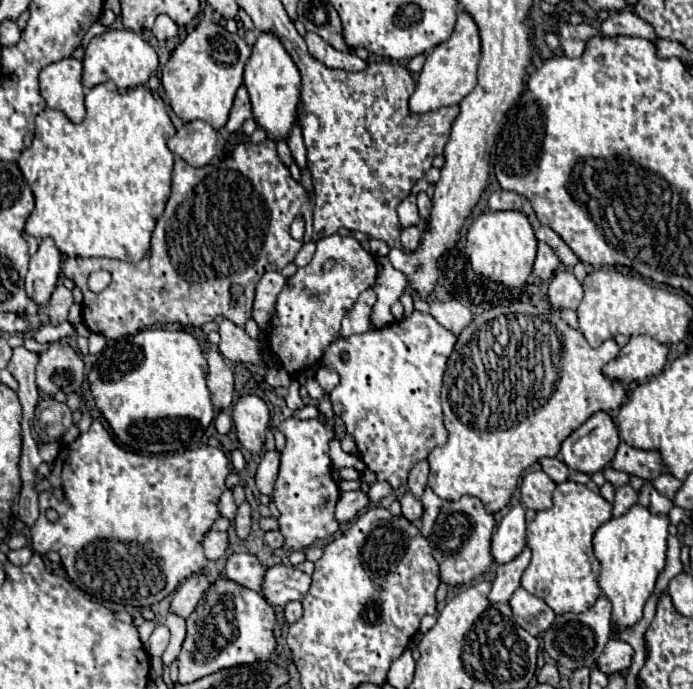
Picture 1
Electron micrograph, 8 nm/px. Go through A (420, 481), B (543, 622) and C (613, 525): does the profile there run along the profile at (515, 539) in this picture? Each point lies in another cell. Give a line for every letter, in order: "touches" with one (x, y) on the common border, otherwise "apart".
A: apart
B: apart
C: apart

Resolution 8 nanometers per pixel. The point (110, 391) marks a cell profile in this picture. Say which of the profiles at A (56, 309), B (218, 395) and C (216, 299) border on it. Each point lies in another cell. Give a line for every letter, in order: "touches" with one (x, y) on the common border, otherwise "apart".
A: apart
B: touches (206, 381)
C: touches (130, 335)

